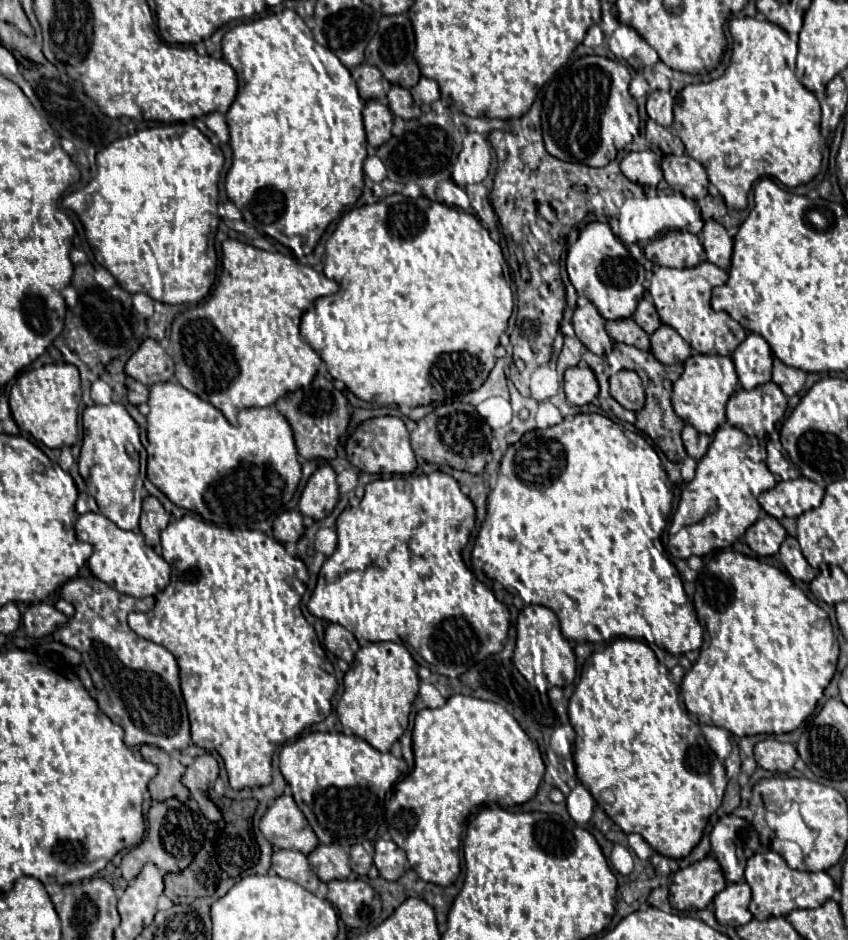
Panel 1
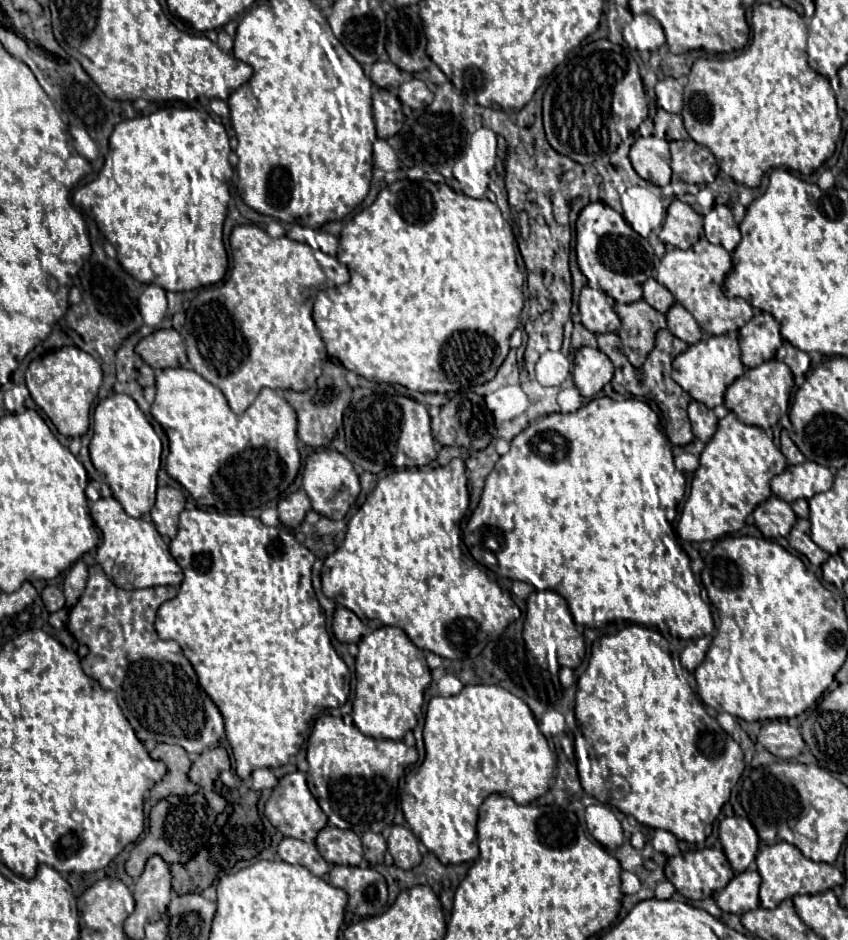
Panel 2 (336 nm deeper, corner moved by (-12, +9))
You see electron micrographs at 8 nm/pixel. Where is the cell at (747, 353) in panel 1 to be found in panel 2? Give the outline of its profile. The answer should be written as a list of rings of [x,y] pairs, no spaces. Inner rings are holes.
[[[754,311],[754,317],[738,333],[742,363],[752,369],[770,361],[782,345],[778,321],[764,311]]]

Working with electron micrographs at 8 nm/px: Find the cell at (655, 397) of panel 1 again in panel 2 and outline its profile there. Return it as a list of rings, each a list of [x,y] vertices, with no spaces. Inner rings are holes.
[[[662,329],[658,331],[656,335],[656,345],[654,349],[648,353],[644,365],[640,369],[634,369],[624,353],[624,345],[620,343],[620,337],[616,333],[602,333],[598,335],[598,349],[604,351],[610,361],[614,363],[616,367],[616,373],[614,373],[614,379],[612,379],[612,387],[616,393],[620,395],[632,395],[632,397],[652,397],[652,401],[656,401],[660,413],[662,413],[662,419],[664,419],[664,429],[666,429],[666,435],[670,439],[672,445],[688,445],[692,443],[694,435],[692,435],[692,429],[690,429],[690,419],[688,419],[688,403],[690,403],[690,395],[686,391],[682,391],[682,387],[670,377],[670,371],[672,371],[672,359],[680,353],[684,353],[688,349],[688,345],[684,341],[680,341],[678,337],[674,337],[670,331]]]

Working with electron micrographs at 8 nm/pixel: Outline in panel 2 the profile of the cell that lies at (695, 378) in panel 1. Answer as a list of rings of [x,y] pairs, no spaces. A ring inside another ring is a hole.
[[[706,335],[696,345],[690,345],[682,355],[678,355],[672,363],[672,379],[698,403],[706,407],[716,407],[724,403],[724,391],[730,383],[734,383],[742,373],[744,365],[740,361],[740,347],[736,339],[726,335]]]

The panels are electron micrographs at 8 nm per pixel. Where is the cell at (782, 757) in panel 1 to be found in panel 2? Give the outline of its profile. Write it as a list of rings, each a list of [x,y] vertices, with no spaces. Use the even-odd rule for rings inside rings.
[[[782,719],[766,721],[758,733],[758,743],[762,743],[772,755],[780,759],[796,759],[804,749],[800,729],[788,725]]]

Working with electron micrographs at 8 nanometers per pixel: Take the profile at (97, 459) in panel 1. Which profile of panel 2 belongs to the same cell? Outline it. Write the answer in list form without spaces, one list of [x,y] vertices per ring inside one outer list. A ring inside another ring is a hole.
[[[114,393],[96,405],[90,460],[130,517],[148,515],[155,504],[156,475],[161,468],[161,454],[160,437],[130,395]]]

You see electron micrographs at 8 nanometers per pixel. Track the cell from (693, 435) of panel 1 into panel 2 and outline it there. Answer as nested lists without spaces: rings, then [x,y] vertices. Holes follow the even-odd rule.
[[[692,401],[690,407],[688,407],[688,417],[690,417],[690,423],[692,423],[694,435],[702,443],[708,443],[708,439],[712,439],[712,435],[716,431],[716,423],[718,423],[718,417],[714,415],[714,411],[708,409],[704,403]]]

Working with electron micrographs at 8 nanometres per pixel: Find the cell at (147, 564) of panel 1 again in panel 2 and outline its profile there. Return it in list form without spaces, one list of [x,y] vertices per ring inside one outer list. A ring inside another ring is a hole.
[[[114,497],[98,499],[90,507],[90,515],[94,523],[102,531],[102,543],[96,551],[96,563],[104,569],[108,579],[120,589],[144,589],[144,587],[160,587],[182,583],[182,569],[174,561],[164,543],[162,535],[156,531],[152,521],[134,519],[126,515],[122,505]]]

